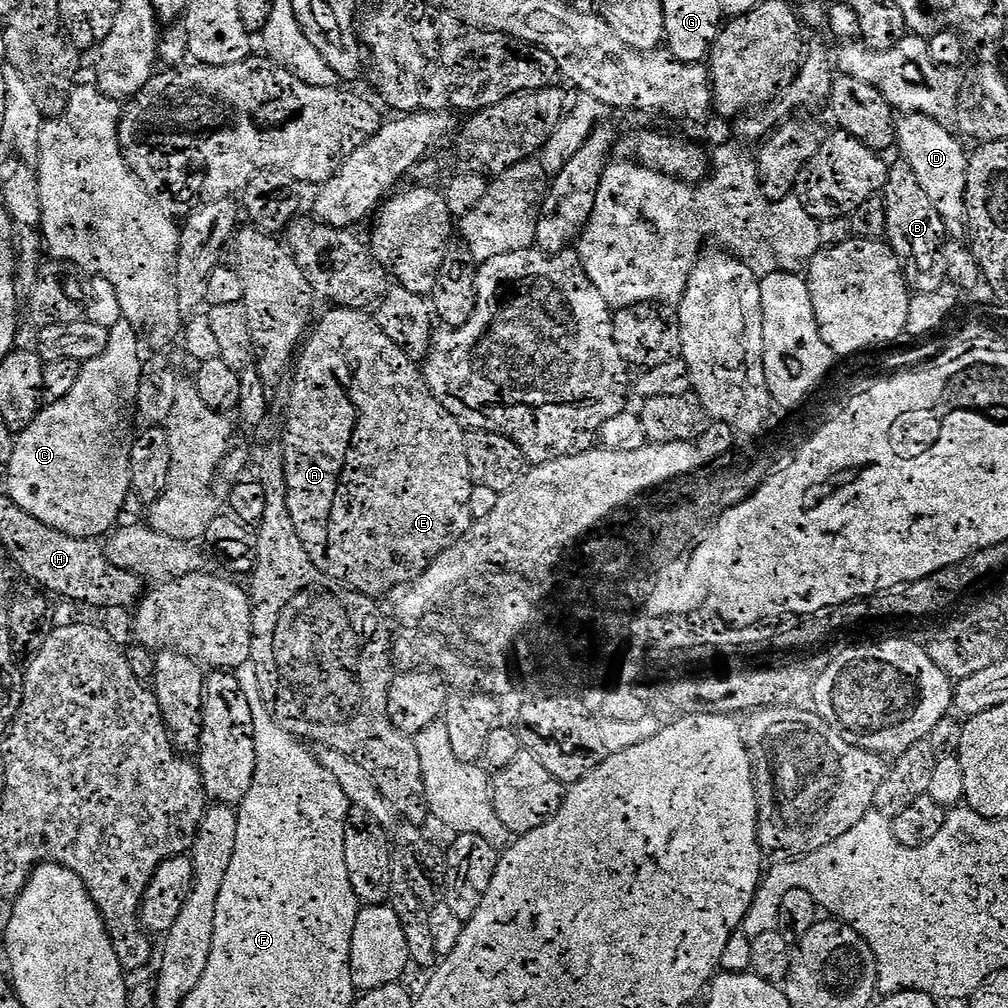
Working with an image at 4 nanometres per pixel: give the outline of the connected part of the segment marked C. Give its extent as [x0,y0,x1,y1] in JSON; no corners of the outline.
[6,318,145,540]

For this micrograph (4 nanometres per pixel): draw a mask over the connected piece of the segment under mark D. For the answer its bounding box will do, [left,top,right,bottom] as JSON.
[896,112,969,230]

